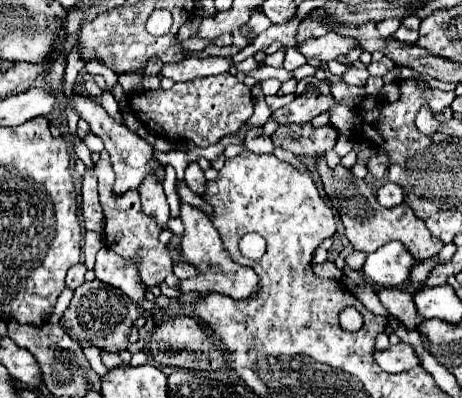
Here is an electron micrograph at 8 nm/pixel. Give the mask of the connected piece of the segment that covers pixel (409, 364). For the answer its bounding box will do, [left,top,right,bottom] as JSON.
[373,343,419,373]

